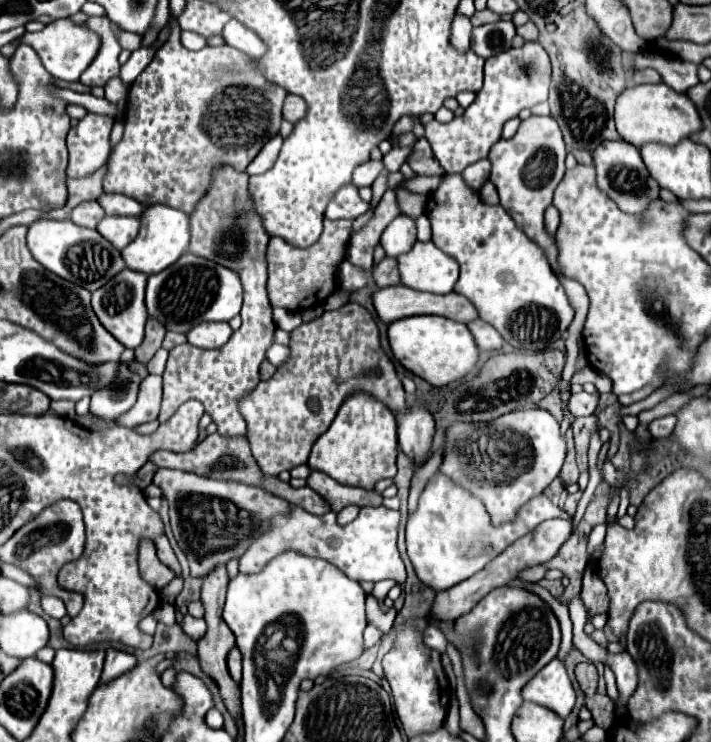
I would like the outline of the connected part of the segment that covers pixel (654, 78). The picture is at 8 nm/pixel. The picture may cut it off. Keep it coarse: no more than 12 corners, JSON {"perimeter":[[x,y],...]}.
{"perimeter":[[640,69],[632,75],[634,83],[660,83],[654,69]]}

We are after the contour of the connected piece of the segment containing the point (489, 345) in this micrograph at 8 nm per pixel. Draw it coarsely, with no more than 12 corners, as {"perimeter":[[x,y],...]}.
{"perimeter":[[486,321],[468,323],[480,351],[502,349],[504,339]]}

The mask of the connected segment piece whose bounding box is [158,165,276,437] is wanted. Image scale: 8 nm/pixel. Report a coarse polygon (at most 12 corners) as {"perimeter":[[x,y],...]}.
{"perimeter":[[216,167],[190,253],[240,275],[242,327],[170,351],[158,421],[198,399],[222,437],[274,343],[266,247],[248,175]]}

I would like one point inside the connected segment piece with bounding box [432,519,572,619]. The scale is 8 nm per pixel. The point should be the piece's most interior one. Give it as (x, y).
(543, 543)

